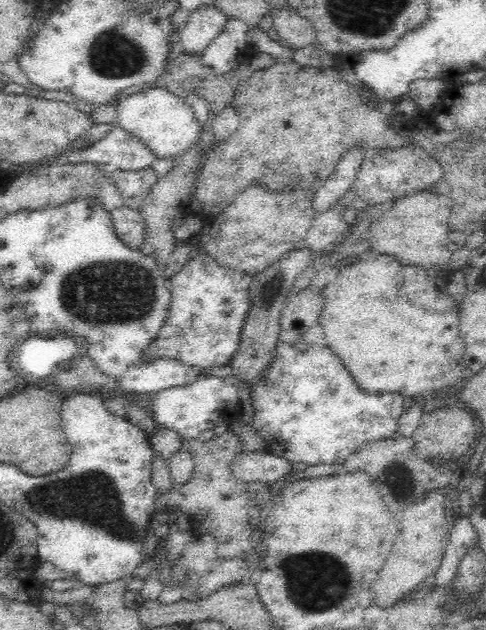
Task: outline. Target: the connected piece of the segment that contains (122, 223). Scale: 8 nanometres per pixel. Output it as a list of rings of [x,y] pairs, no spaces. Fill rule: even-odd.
[[[122,206],[109,213],[114,232],[120,241],[133,249],[143,246],[144,219],[140,210]]]

